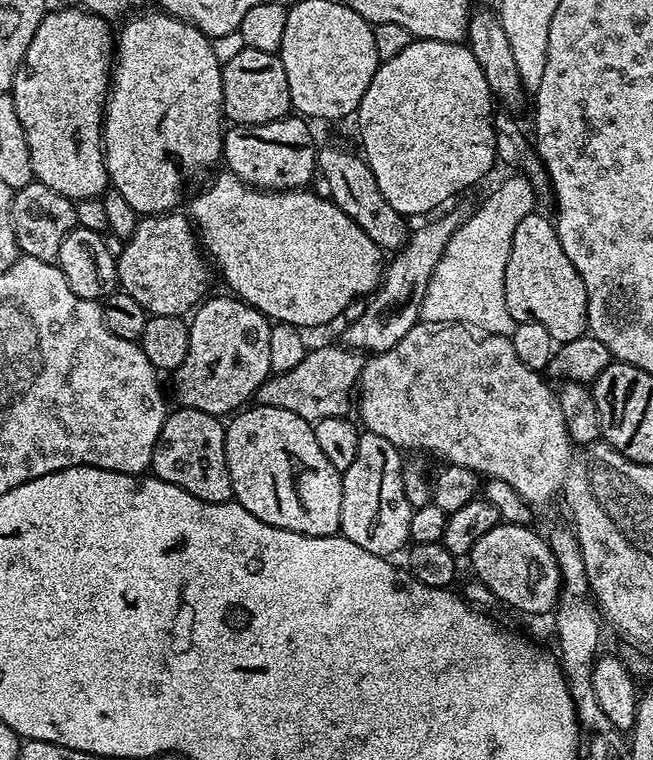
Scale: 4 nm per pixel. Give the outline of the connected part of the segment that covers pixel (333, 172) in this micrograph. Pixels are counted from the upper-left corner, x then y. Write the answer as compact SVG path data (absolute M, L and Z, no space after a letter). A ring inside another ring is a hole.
M323 145L317 151L317 167L321 177L324 176L326 180L332 203L358 225L381 251L397 252L408 243L410 227L407 226L407 219L383 198L373 172L359 153L354 154L344 146Z

